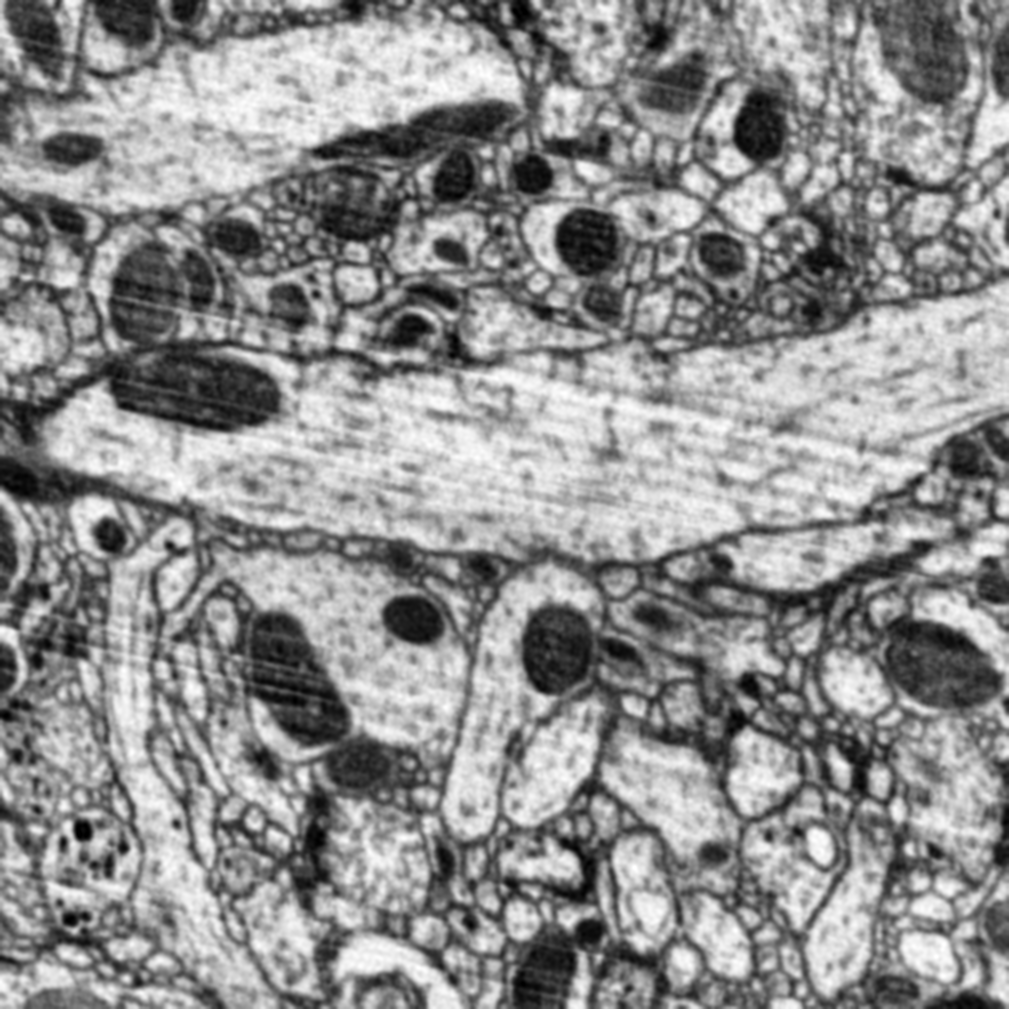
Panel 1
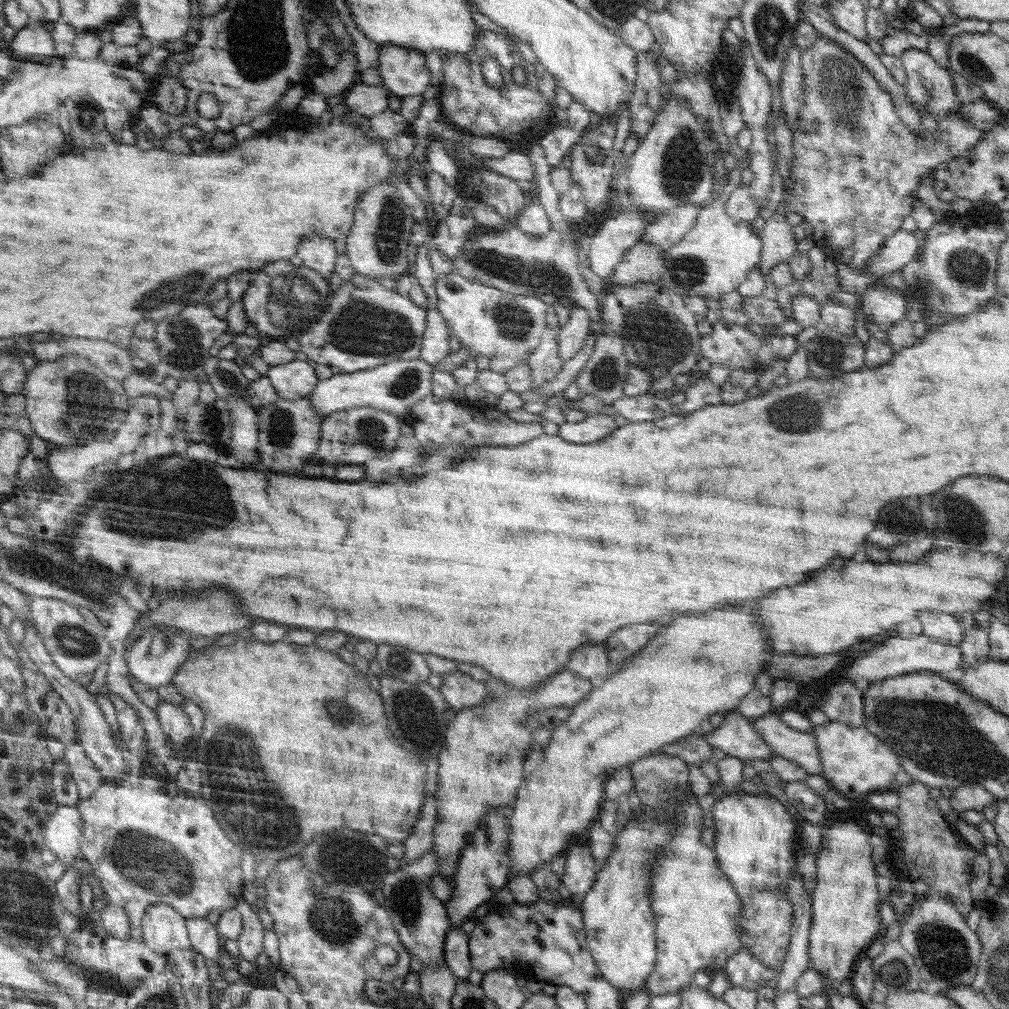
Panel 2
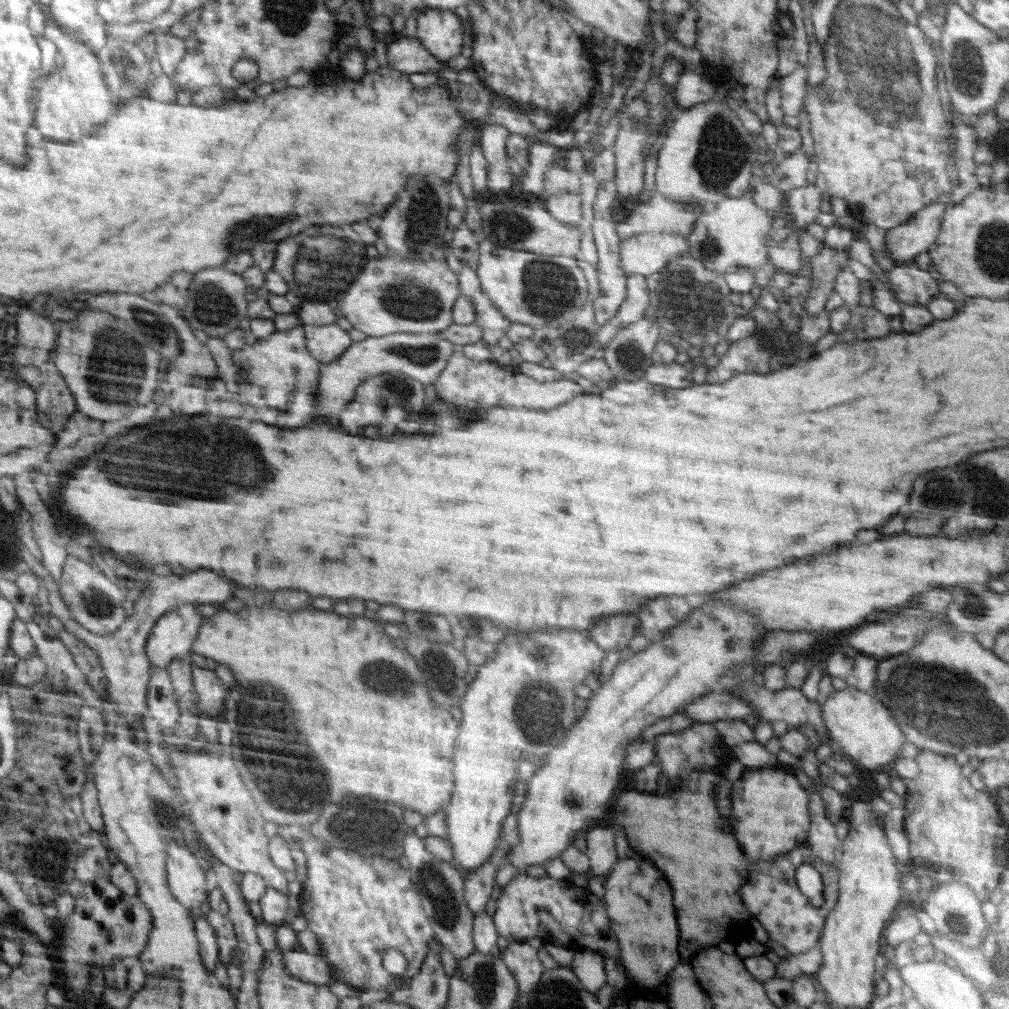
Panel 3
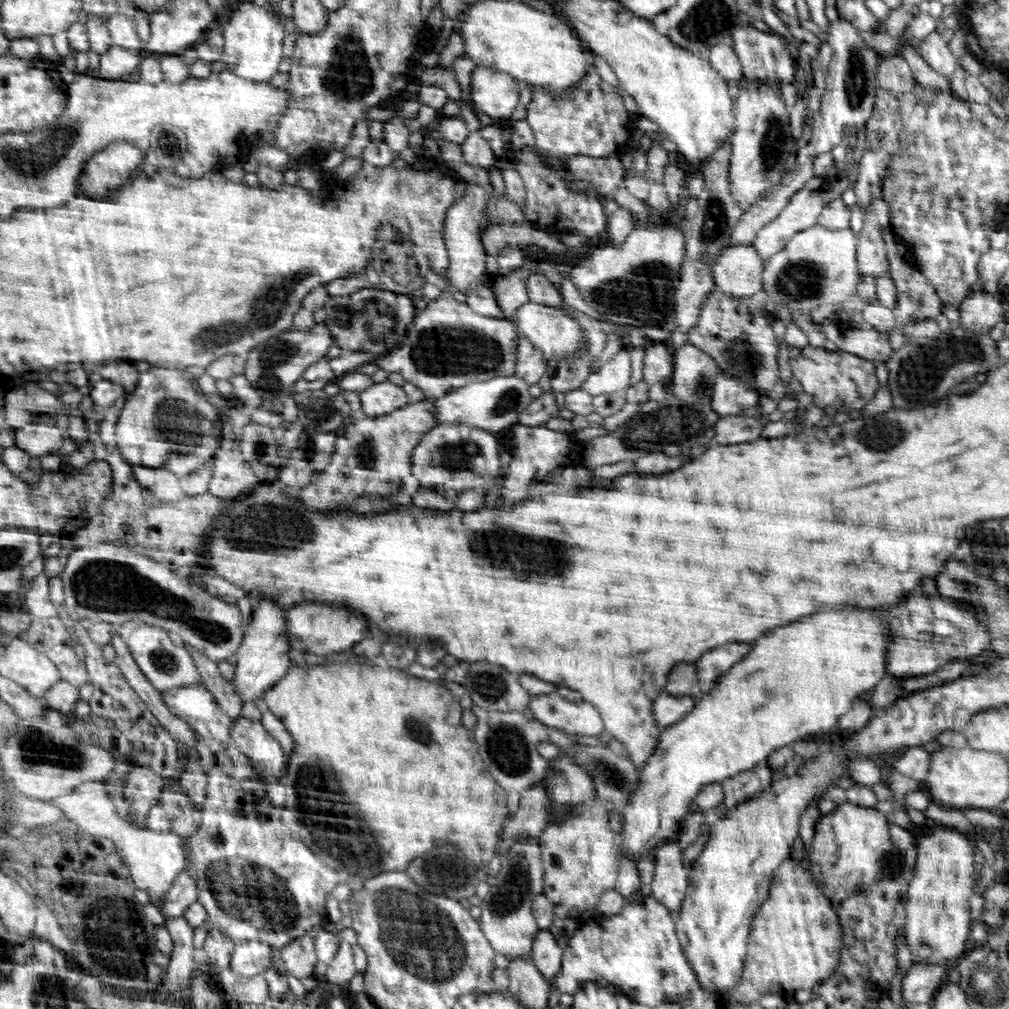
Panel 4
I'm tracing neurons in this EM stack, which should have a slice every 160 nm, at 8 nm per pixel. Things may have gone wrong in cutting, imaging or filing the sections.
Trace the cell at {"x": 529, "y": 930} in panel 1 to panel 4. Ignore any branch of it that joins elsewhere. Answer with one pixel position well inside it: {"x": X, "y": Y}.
{"x": 590, "y": 1000}

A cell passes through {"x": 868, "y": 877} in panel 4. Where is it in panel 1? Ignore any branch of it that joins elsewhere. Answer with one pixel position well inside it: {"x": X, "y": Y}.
{"x": 763, "y": 772}

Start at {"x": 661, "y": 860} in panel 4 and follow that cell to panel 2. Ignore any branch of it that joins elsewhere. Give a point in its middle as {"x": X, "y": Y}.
{"x": 579, "y": 879}

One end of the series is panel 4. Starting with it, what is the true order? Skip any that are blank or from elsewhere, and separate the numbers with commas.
4, 2, 3, 1

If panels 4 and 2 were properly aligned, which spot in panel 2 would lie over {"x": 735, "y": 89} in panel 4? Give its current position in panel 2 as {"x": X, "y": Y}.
{"x": 649, "y": 67}

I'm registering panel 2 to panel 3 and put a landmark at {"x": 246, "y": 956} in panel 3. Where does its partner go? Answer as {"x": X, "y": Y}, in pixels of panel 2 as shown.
{"x": 225, "y": 996}

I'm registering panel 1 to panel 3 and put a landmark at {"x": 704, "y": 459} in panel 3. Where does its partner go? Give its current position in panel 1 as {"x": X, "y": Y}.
{"x": 727, "y": 415}

